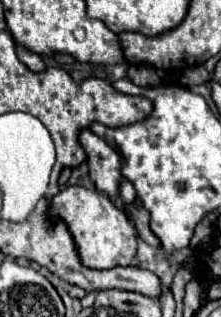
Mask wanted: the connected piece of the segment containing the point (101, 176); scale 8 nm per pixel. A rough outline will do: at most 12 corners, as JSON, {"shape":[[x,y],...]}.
{"shape":[[89,129],[79,133],[89,175],[115,199],[119,155]]}

